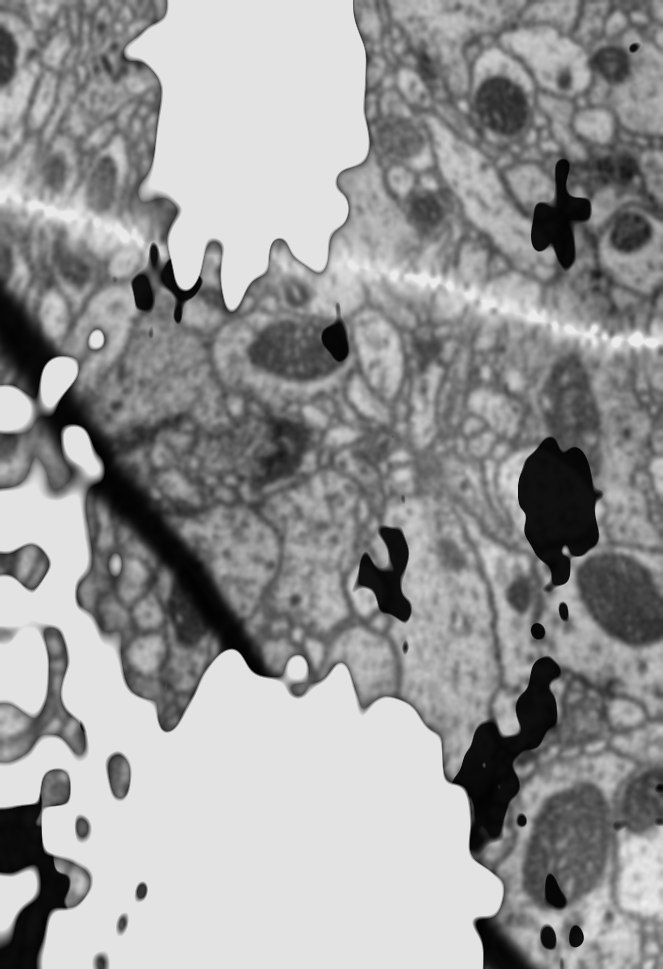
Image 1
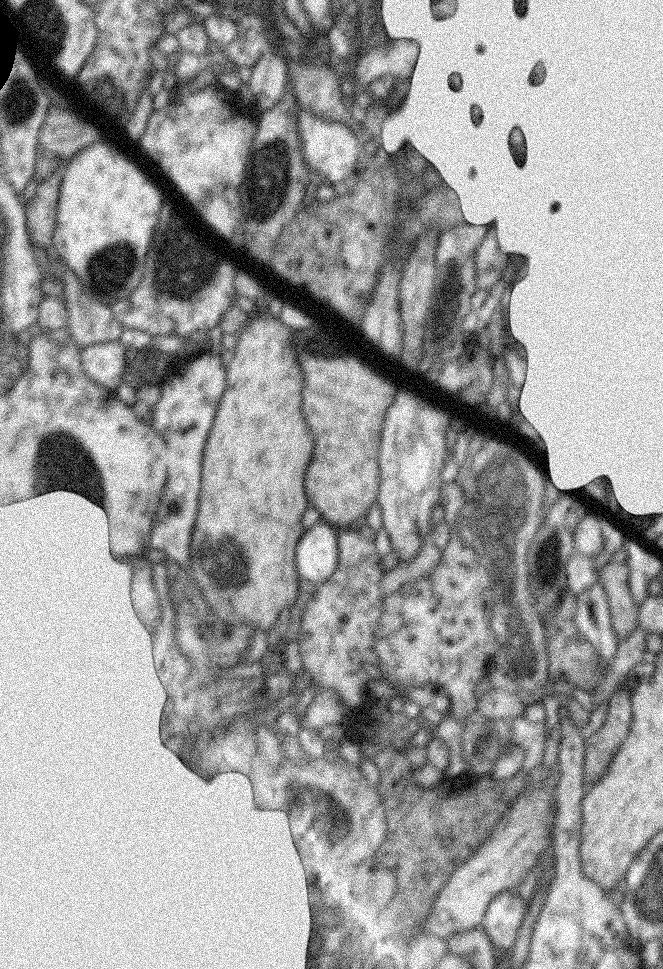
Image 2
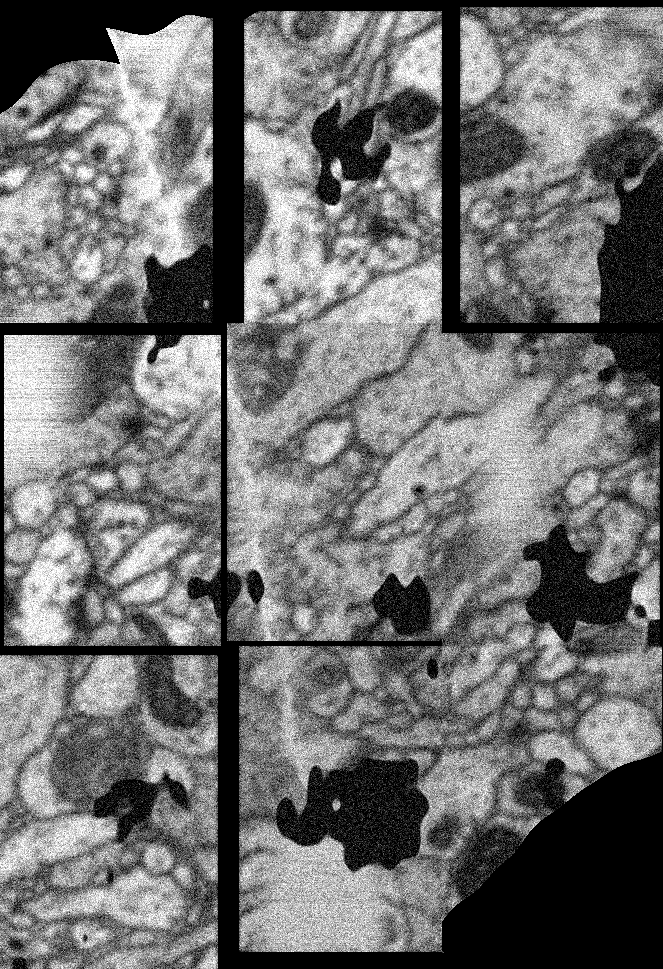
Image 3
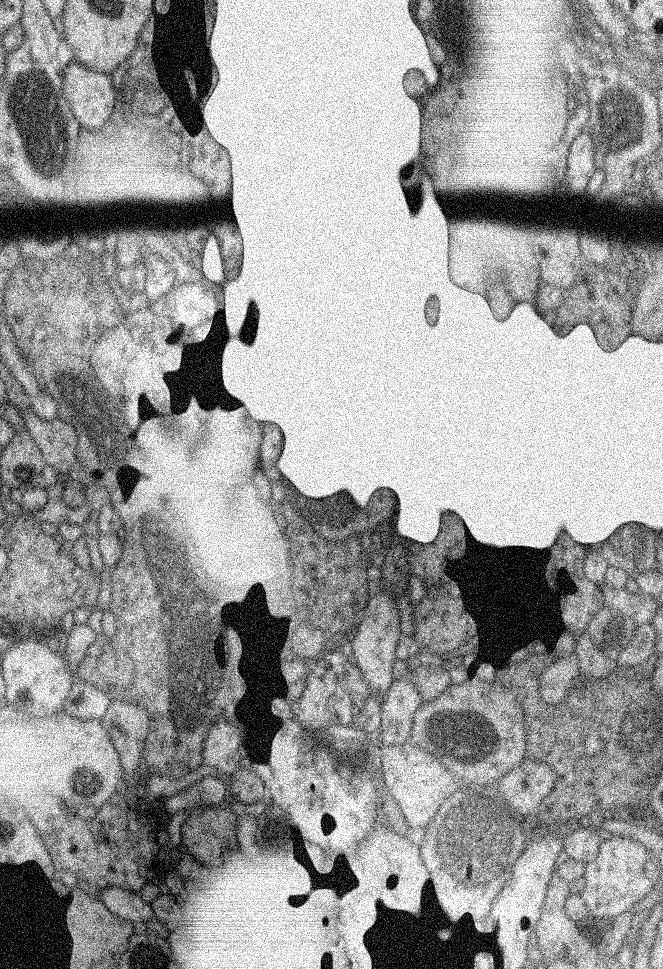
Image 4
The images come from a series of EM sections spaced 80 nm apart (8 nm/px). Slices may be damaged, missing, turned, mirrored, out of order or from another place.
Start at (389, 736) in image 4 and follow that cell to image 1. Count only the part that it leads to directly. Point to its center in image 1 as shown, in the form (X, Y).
(366, 402)

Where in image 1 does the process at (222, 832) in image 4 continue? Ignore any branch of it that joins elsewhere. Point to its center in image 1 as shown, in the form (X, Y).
(541, 195)

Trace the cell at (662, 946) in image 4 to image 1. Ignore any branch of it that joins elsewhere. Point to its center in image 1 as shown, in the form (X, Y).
(44, 96)

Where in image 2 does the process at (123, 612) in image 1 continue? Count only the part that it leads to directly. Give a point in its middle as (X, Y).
(615, 575)

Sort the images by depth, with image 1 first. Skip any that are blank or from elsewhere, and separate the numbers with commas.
1, 2, 3, 4

